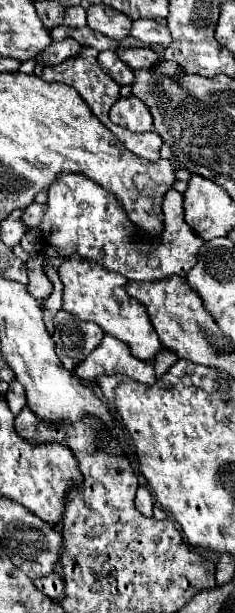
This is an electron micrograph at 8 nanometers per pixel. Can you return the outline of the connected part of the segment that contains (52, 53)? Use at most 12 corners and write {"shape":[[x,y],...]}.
{"shape":[[75,39],[53,43],[37,63],[59,65],[79,55],[81,45]]}

